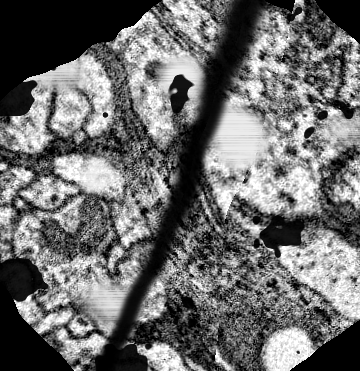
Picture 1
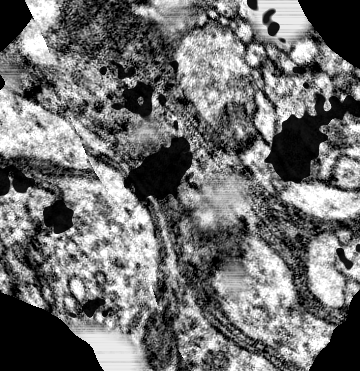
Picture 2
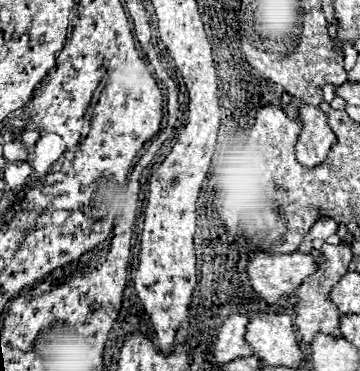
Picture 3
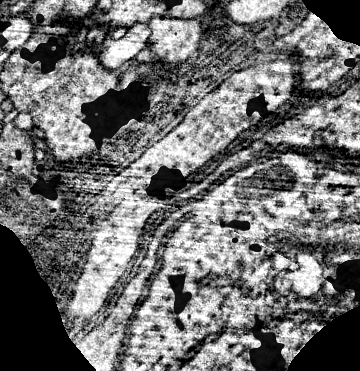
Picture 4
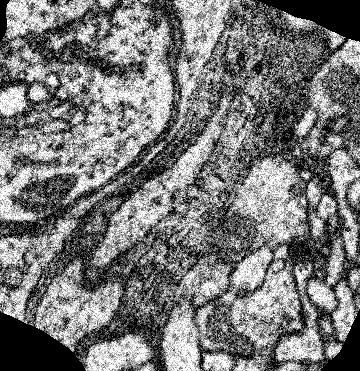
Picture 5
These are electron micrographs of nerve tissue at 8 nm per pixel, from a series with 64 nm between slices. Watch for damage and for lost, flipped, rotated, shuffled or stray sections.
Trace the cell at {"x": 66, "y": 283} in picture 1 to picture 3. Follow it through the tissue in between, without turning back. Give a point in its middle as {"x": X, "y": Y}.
{"x": 317, "y": 313}

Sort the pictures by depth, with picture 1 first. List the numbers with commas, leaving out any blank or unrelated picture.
1, 2, 5, 4, 3

